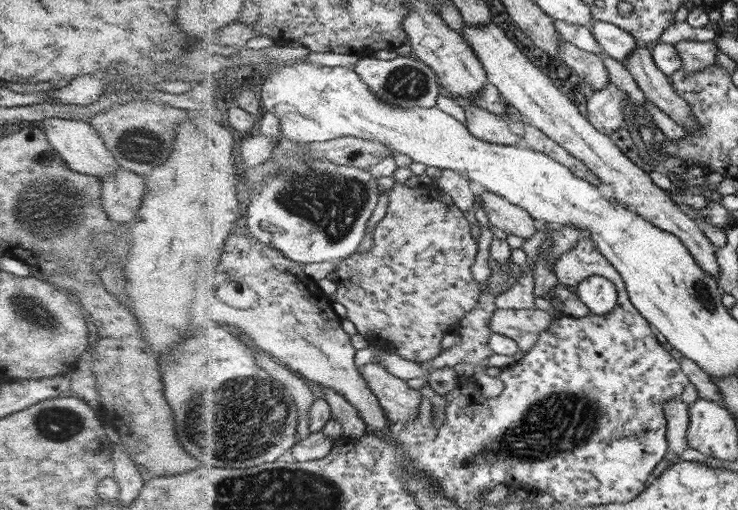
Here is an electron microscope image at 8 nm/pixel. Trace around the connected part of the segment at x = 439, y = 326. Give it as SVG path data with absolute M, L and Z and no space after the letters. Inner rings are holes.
M396 183L389 192L389 207L386 216L376 225L374 230L374 244L375 246L368 253L353 254L350 258L344 259L344 261L337 262L336 270L331 275L338 286L336 291L336 301L342 303L348 310L348 318L358 328L358 332L363 334L368 342L374 346L381 347L386 351L391 351L400 356L404 356L410 359L416 359L418 362L427 364L429 361L438 358L444 352L444 336L446 333L455 330L459 324L459 320L462 320L468 312L474 310L476 304L480 300L480 284L474 280L472 272L470 272L470 266L474 265L476 260L476 254L478 254L478 242L474 240L474 236L470 234L470 224L468 220L464 220L462 212L454 206L452 195L448 194L439 186L418 186L411 188L403 183Z

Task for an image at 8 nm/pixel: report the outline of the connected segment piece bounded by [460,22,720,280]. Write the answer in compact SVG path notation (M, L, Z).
M494 22L478 28L465 25L460 34L473 49L489 82L494 84L508 104L521 112L527 123L555 140L574 158L581 160L601 182L612 186L613 198L618 203L625 207L635 207L636 213L645 220L675 234L694 255L696 263L708 275L712 275L716 280L719 279L717 276L720 274L720 267L715 257L716 247L700 230L698 223L682 212L670 199L668 192L658 187L648 173L626 157L609 136L598 132L578 111L578 106L550 81L548 75L530 62Z

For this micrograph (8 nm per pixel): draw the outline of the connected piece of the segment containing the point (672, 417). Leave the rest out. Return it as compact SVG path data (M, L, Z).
M672 398L664 404L667 417L668 444L680 456L688 446L687 428L689 427L689 407L682 399Z

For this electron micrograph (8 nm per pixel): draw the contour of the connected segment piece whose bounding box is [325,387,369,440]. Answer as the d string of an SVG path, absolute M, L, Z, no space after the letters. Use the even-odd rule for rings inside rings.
M326 387L327 401L332 405L333 418L344 423L345 439L362 438L369 430L360 409L344 396L338 389Z

